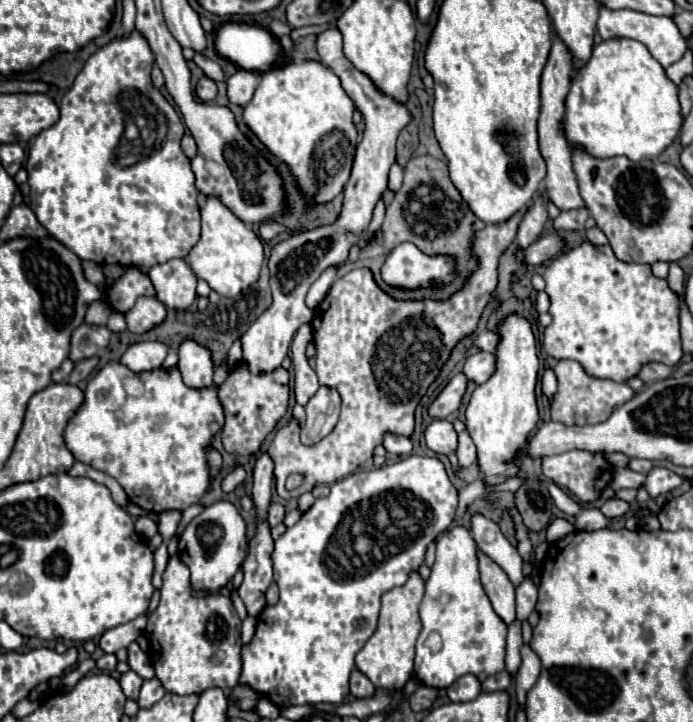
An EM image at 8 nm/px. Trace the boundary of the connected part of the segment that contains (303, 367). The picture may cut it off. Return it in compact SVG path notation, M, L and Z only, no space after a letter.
M303 325L299 327L293 345L291 345L291 359L293 359L293 367L295 367L295 399L299 405L305 405L309 401L309 397L319 389L319 379L317 373L309 367L307 357L305 357L305 349L307 343L313 339L313 329L311 325Z

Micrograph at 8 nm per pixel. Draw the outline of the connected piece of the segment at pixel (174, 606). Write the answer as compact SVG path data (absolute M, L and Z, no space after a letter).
M177 555L169 557L167 569L163 573L163 587L161 587L161 601L157 609L149 615L145 637L149 641L149 657L155 667L157 679L163 683L163 687L169 693L175 695L201 695L203 691L211 687L219 689L233 689L239 679L241 671L241 619L237 611L233 609L233 603L229 597L213 593L209 597L195 597L189 581L189 567L181 563Z

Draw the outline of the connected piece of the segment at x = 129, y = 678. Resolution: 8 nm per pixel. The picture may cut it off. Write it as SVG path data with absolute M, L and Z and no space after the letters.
M127 671L119 679L119 685L121 685L121 689L123 689L123 693L125 693L127 699L137 699L139 697L141 683L143 683L143 679L135 671Z

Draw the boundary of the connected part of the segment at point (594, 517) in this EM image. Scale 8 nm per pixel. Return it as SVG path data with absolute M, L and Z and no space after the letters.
M589 507L585 511L581 511L577 517L575 517L575 527L577 529L583 529L583 531L595 531L595 529L603 529L603 527L609 527L611 523L617 523L621 521L623 517L619 519L607 519L597 507Z

